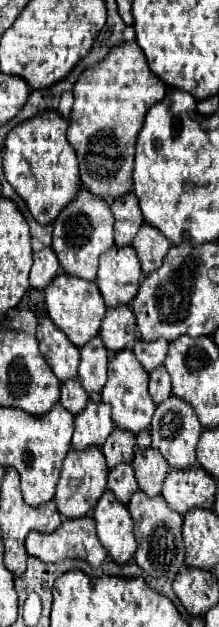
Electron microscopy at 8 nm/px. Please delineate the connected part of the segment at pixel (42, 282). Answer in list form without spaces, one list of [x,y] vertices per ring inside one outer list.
[[[43,247],[41,251],[33,253],[31,285],[35,289],[45,289],[57,273],[59,273],[59,259],[51,247]]]

